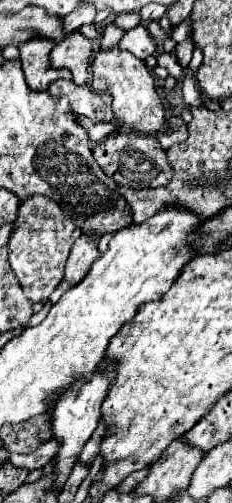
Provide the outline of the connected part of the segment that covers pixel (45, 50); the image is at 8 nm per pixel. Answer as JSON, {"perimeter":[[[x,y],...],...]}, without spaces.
{"perimeter":[[[32,38],[32,42],[20,44],[20,60],[22,70],[26,74],[26,84],[32,90],[46,90],[56,78],[68,78],[68,76],[56,76],[56,68],[50,66],[50,50],[54,42],[48,42],[48,38]]]}

